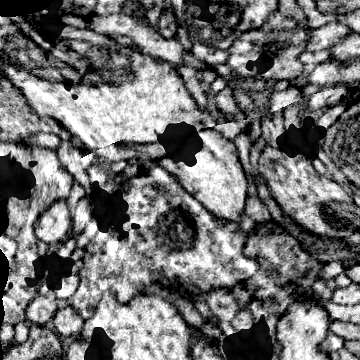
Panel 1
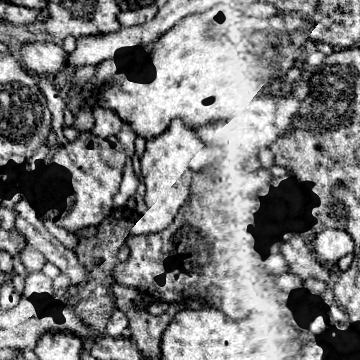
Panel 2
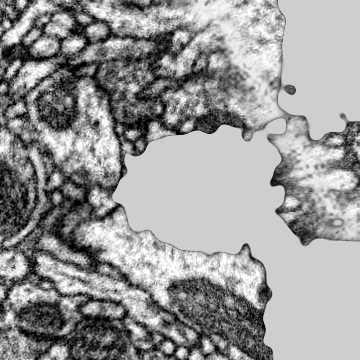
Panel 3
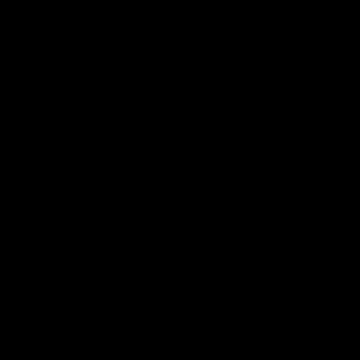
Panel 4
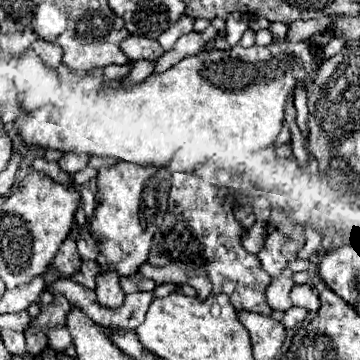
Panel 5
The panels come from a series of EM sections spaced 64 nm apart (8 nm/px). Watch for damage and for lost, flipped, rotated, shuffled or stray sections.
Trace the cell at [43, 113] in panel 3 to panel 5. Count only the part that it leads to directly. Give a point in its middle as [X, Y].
[23, 234]

